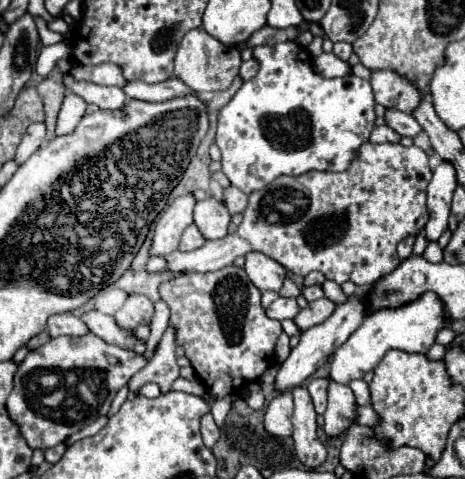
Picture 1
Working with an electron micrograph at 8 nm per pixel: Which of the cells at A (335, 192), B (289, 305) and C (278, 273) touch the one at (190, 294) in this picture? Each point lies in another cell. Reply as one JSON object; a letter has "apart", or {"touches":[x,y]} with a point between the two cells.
{"A":{"touches":[205,271]},"B":{"touches":[271,317]},"C":{"touches":[251,280]}}

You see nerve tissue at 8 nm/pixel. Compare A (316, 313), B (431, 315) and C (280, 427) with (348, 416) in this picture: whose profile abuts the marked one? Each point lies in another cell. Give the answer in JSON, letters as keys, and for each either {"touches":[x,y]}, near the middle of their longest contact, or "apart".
{"A":"apart","B":{"touches":[339,383]},"C":"apart"}

